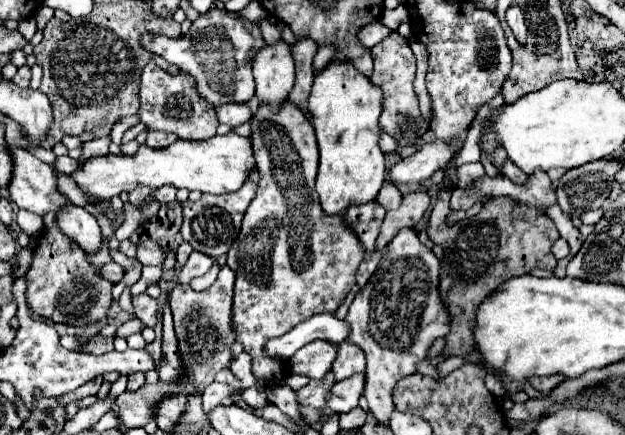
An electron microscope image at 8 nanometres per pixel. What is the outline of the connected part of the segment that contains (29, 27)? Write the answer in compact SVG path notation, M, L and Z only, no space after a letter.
M29 16L29 18L25 18L23 22L19 22L19 28L17 28L27 40L31 40L33 38L33 34L37 32L37 24L35 24L35 18L33 16Z

